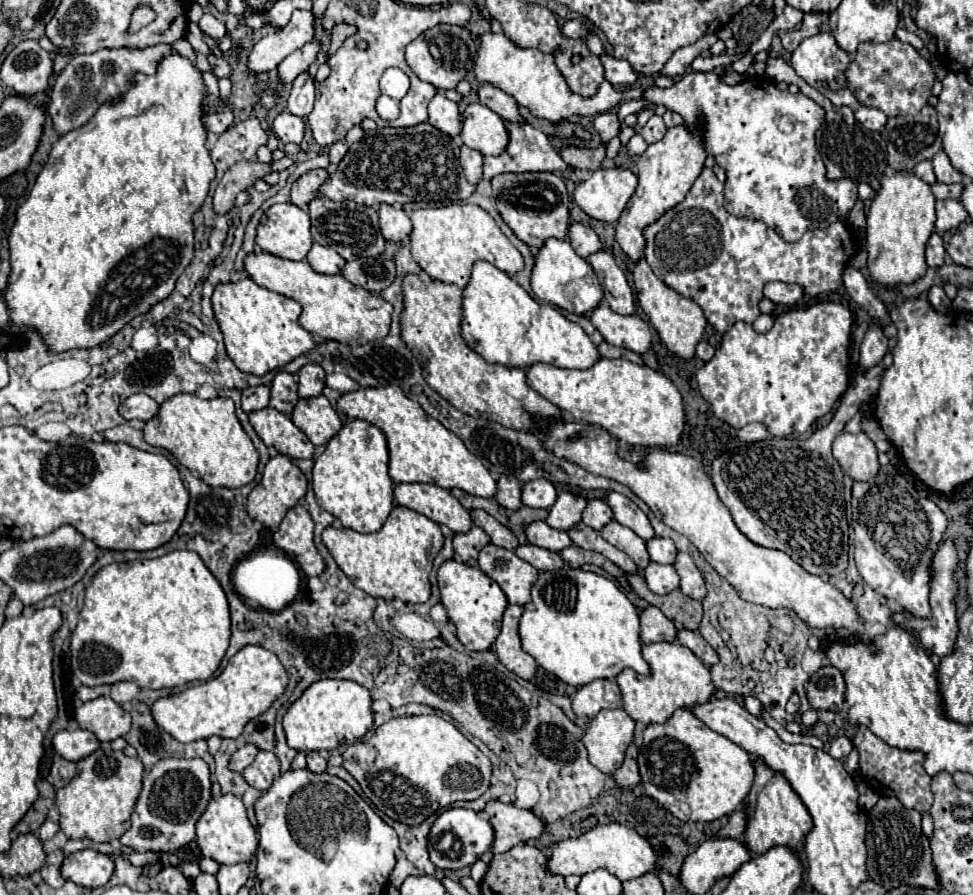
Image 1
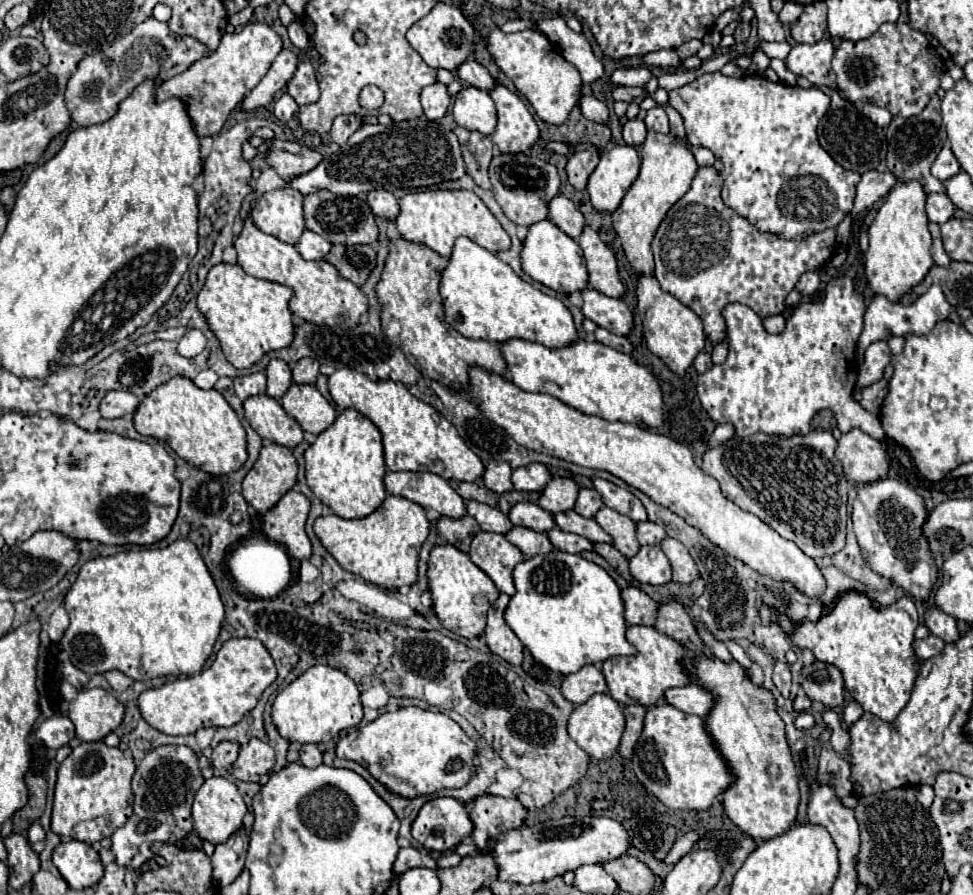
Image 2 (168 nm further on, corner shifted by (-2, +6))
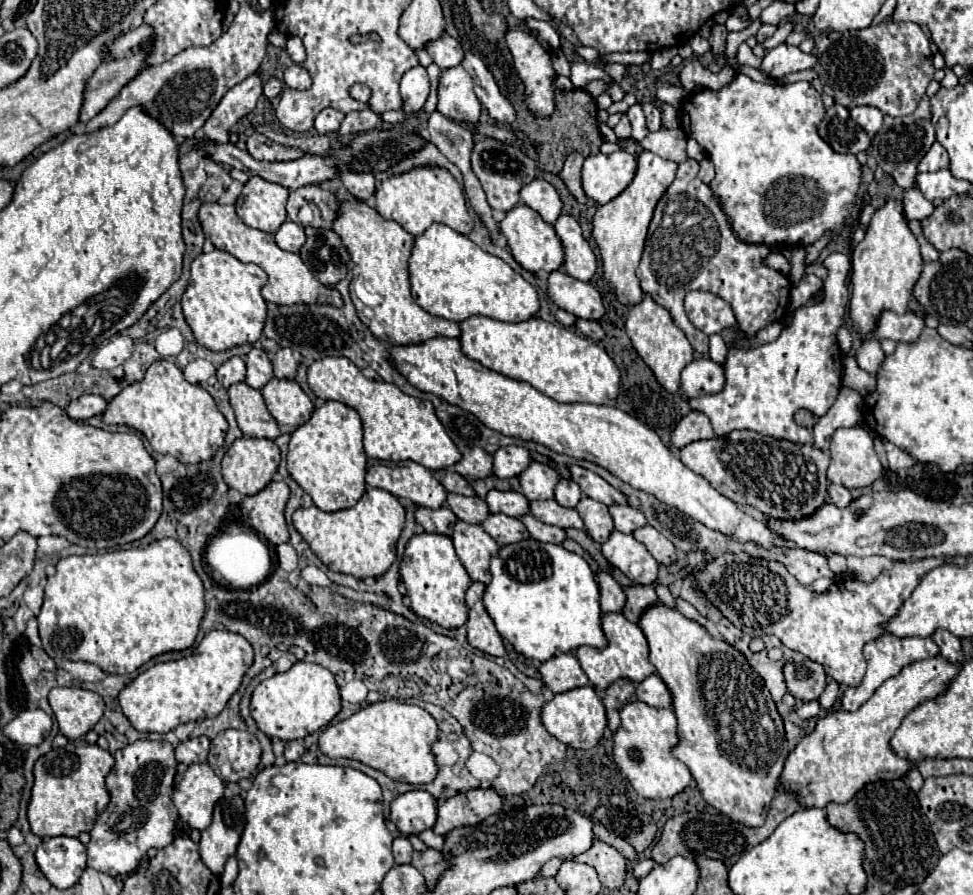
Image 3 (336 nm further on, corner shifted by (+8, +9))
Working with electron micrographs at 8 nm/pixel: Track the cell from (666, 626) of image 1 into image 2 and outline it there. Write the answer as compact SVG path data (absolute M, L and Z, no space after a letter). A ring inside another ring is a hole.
M626 587L622 589L624 619L628 625L654 625L658 603L652 601L642 589Z

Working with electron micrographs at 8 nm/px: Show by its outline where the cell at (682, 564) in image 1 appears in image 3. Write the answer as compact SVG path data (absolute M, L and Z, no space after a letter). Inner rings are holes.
M644 526L642 530L636 530L632 536L648 548L648 552L656 558L658 564L670 566L676 562L678 556L676 556L674 544L668 538L664 538L658 530L654 530L652 526Z

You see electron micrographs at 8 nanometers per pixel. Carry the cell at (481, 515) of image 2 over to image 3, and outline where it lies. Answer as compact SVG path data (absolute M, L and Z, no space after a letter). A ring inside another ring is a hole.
M448 494L446 506L448 506L462 522L468 522L468 524L482 524L482 522L488 518L488 514L490 514L486 502L480 500L478 496L466 498L466 496L460 496L460 494Z

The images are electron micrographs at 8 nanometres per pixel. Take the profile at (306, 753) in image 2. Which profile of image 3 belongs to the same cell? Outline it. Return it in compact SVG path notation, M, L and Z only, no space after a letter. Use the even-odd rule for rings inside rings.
M292 740L292 742L286 742L284 758L286 758L286 760L300 760L304 752L306 752L306 748L302 746L302 742L300 742L300 740Z

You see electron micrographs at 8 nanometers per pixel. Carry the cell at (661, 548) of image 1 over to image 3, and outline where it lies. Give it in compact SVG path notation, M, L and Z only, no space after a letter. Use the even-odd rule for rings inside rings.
M610 506L610 514L614 518L614 528L624 534L632 534L634 530L648 524L644 514L630 506Z

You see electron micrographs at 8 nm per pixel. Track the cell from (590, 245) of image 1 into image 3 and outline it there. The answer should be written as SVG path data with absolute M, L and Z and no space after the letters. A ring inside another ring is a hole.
M538 178L522 188L522 202L536 210L548 224L554 224L562 214L562 200L552 184Z

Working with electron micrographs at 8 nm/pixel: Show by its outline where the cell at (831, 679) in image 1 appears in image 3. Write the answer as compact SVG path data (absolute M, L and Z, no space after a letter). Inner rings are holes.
M802 660L800 664L788 662L784 666L784 678L790 694L798 700L810 702L818 700L818 696L826 688L826 672L824 666L812 660Z

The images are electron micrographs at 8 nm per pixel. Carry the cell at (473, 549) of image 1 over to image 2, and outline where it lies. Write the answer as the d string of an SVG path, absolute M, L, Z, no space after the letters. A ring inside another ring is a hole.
M470 515L460 517L460 519L440 517L440 519L436 521L436 529L438 529L438 533L440 533L450 545L454 545L454 547L460 549L460 551L468 551L472 537L480 531L478 523L476 523Z

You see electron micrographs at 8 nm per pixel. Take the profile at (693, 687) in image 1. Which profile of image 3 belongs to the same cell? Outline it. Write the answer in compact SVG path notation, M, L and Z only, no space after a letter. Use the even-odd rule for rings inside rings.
M604 614L602 616L602 630L608 638L606 648L602 648L602 650L598 650L598 648L578 648L576 650L580 666L586 672L586 676L590 678L590 682L596 690L606 690L610 684L614 684L616 680L622 680L622 678L640 684L650 674L656 674L654 666L650 664L648 640L646 640L644 632L640 630L640 626L632 624L622 614Z

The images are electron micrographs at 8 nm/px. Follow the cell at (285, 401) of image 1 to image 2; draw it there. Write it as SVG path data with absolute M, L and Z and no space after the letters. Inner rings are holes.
M270 359L268 367L266 367L266 377L268 377L266 395L274 397L274 399L280 399L292 383L290 367L282 359Z

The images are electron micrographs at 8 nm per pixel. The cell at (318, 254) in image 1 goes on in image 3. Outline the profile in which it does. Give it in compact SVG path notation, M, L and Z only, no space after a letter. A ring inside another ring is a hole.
M286 220L286 222L280 226L280 230L276 232L274 240L276 240L276 244L278 244L282 250L286 250L286 252L300 252L300 248L302 248L304 242L306 242L306 234L304 234L304 228L302 228L302 226Z

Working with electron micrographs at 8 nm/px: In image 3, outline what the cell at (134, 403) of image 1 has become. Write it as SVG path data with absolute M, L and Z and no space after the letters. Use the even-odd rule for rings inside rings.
M82 394L74 402L70 402L66 412L72 420L88 420L96 414L104 414L106 406L108 406L108 400L102 398L100 394Z

